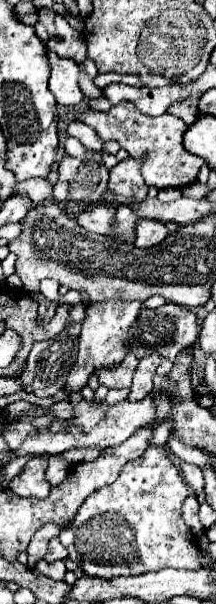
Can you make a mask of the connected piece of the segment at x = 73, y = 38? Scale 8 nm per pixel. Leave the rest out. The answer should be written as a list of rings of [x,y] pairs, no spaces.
[[[56,17],[56,37],[52,37],[46,45],[60,57],[70,57],[76,63],[86,59],[86,43],[80,39],[80,33],[74,31],[62,17]]]

